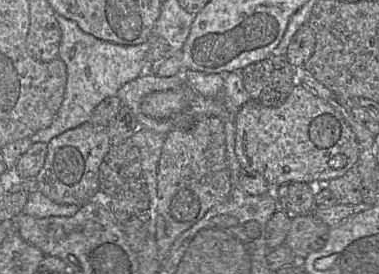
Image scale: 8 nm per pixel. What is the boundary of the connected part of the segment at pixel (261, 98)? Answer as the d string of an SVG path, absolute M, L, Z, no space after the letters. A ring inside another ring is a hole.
M285 54L270 55L249 64L241 71L245 90L250 100L266 107L278 107L297 83L297 71Z

